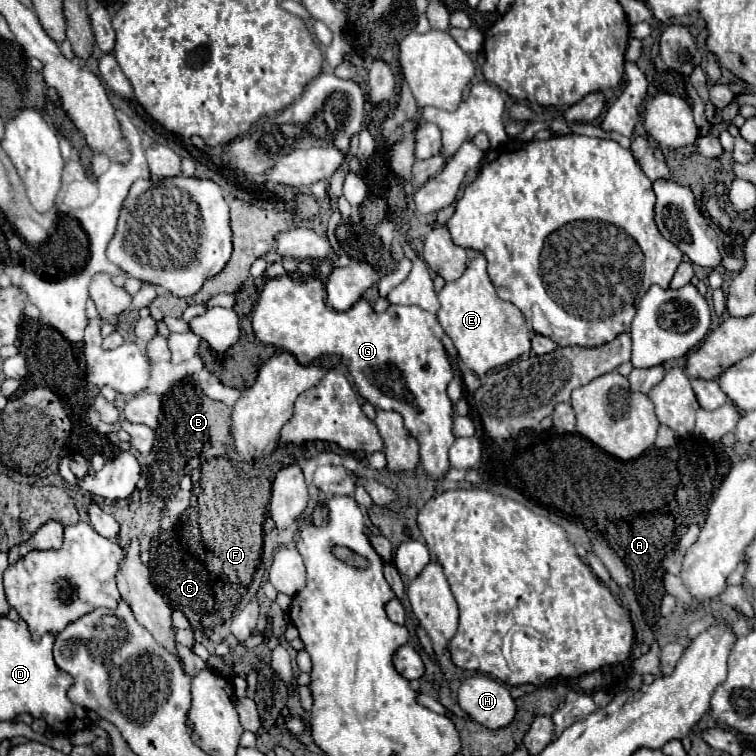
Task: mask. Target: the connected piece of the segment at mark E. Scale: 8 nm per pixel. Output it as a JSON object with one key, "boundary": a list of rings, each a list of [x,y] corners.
{"boundary":[[[477,255],[467,263],[461,279],[443,287],[439,293],[439,303],[441,307],[437,311],[437,321],[451,337],[461,361],[473,373],[485,375],[489,369],[515,361],[517,357],[531,351],[531,331],[527,329],[527,319],[513,303],[499,299],[487,275],[487,259],[483,255]]]}

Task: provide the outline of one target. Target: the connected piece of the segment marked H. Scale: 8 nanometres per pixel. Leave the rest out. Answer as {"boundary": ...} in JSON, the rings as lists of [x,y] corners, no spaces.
{"boundary":[[[471,675],[463,679],[457,691],[457,701],[473,721],[491,729],[505,727],[515,717],[515,701],[509,689],[487,675]]]}

